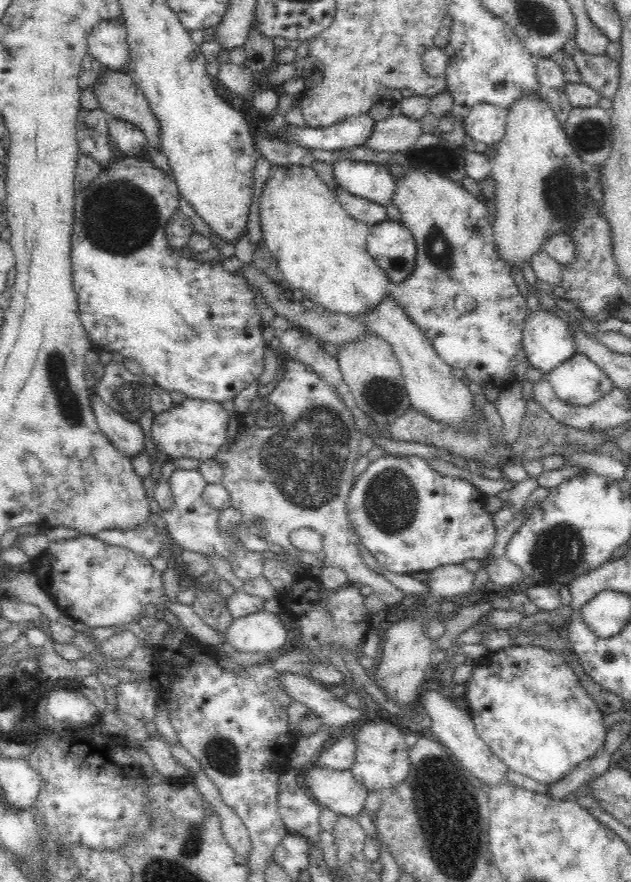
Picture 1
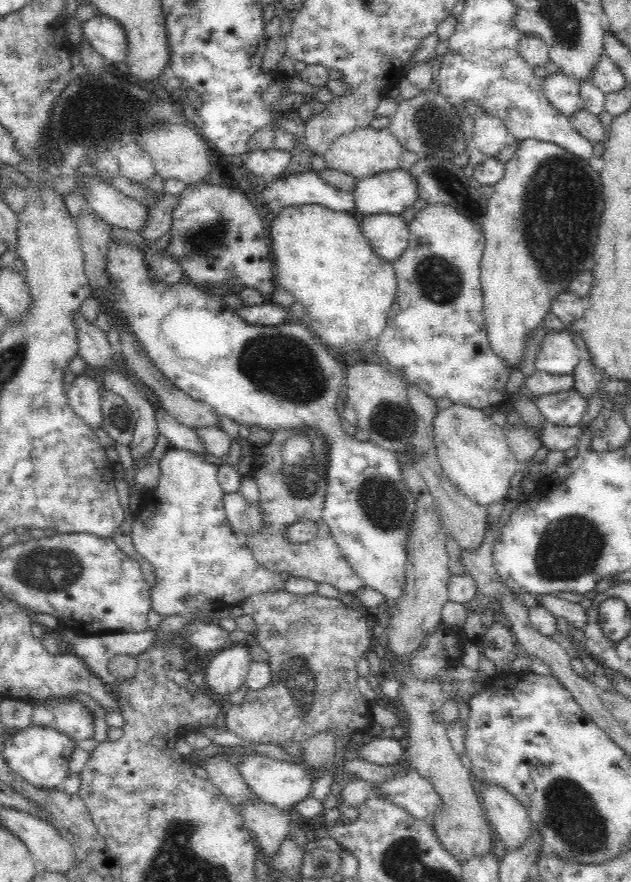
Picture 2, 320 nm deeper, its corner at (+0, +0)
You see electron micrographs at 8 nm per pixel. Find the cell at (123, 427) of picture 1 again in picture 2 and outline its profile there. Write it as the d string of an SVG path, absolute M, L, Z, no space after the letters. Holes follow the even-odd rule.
M75 376L66 390L66 401L70 410L78 415L91 429L100 427L102 411L100 396L102 387L89 376Z

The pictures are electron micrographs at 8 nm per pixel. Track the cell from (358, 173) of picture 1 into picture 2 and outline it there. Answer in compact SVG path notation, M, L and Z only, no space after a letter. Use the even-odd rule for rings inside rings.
M400 168L357 179L352 193L358 216L400 215L404 210L414 208L413 204L419 198L416 180Z

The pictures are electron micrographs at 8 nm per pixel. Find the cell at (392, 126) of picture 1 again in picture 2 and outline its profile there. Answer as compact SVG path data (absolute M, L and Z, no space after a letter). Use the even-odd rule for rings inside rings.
M368 126L356 128L352 132L339 136L322 156L328 169L344 171L359 179L379 172L398 169L402 151L402 145L390 133L388 127L384 130L375 130Z

